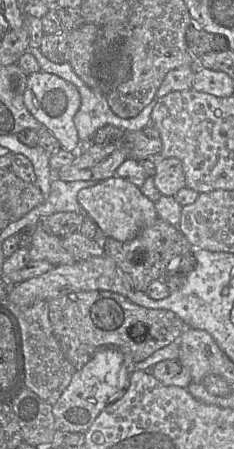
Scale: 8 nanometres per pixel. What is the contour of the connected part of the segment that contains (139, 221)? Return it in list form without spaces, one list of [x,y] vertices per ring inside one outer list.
[[[113,176],[78,192],[78,202],[100,228],[104,237],[126,242],[135,238],[144,228],[153,225],[159,218],[155,204],[127,179]]]

